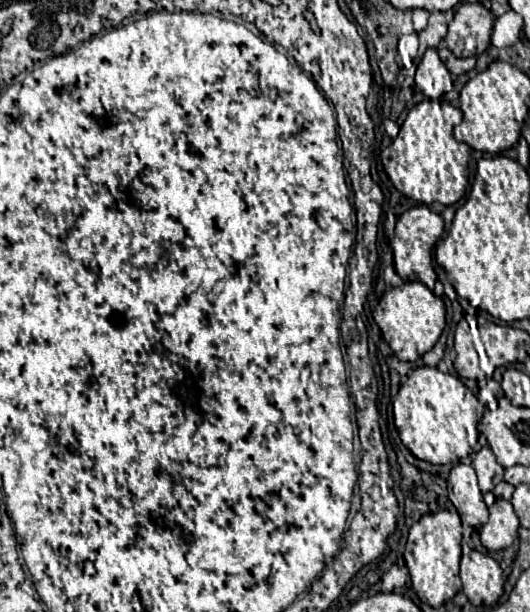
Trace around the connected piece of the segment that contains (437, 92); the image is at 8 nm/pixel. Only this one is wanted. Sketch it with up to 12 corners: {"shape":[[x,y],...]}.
{"shape":[[426,49],[416,87],[426,97],[452,89],[452,75],[436,49]]}

